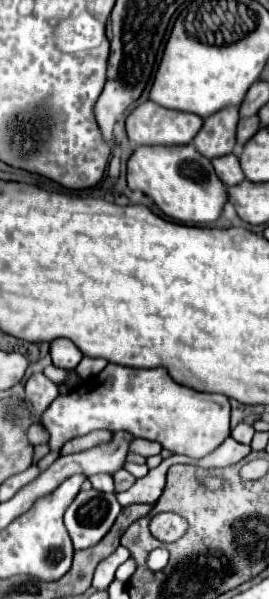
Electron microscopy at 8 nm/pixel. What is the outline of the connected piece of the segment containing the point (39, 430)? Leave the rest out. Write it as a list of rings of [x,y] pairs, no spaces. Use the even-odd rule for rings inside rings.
[[[33,423],[33,427],[27,431],[27,437],[31,439],[33,445],[41,445],[41,443],[47,443],[47,441],[49,441],[47,431],[45,431],[43,425],[39,425],[39,423]]]

